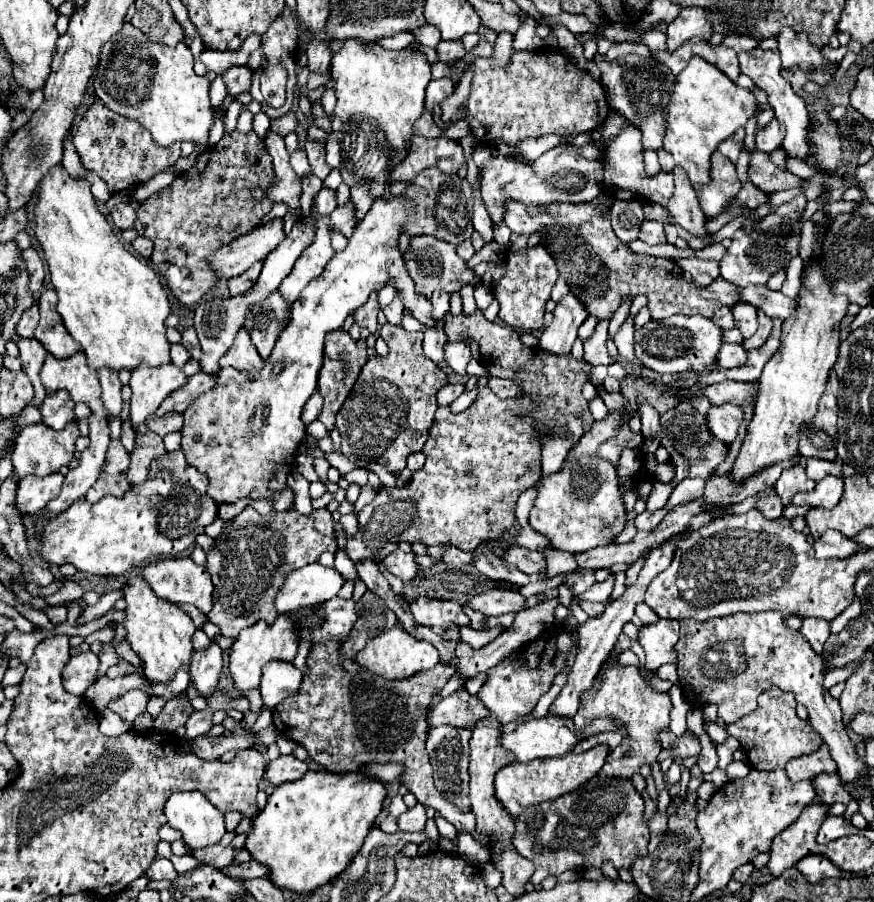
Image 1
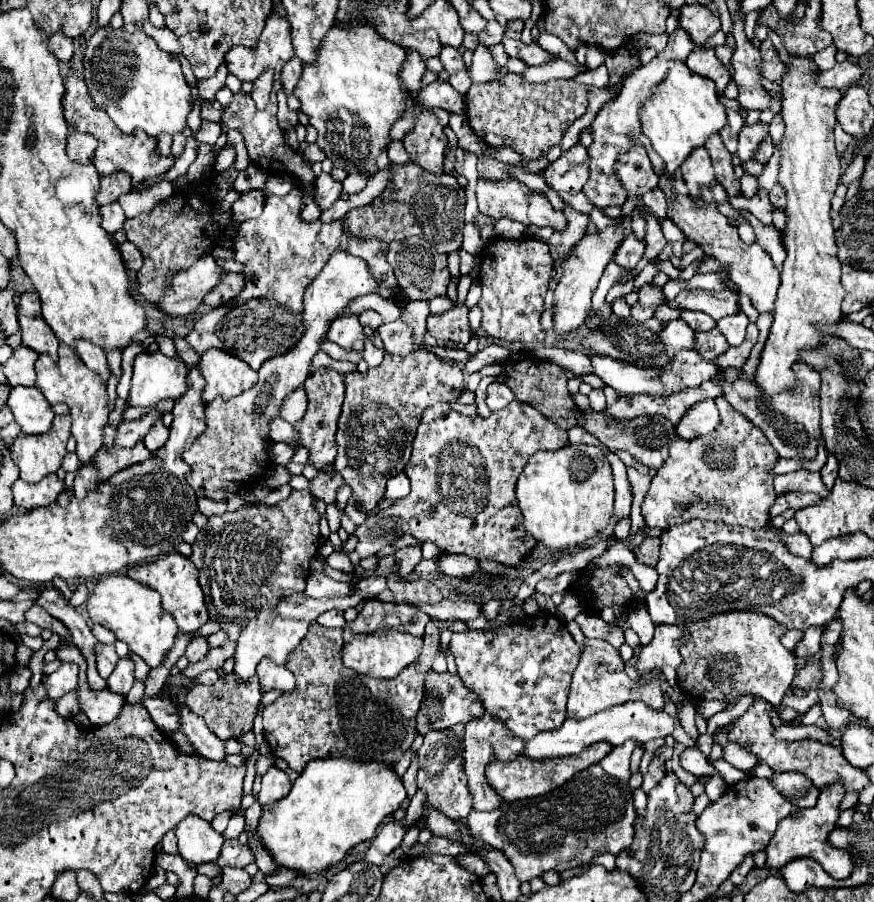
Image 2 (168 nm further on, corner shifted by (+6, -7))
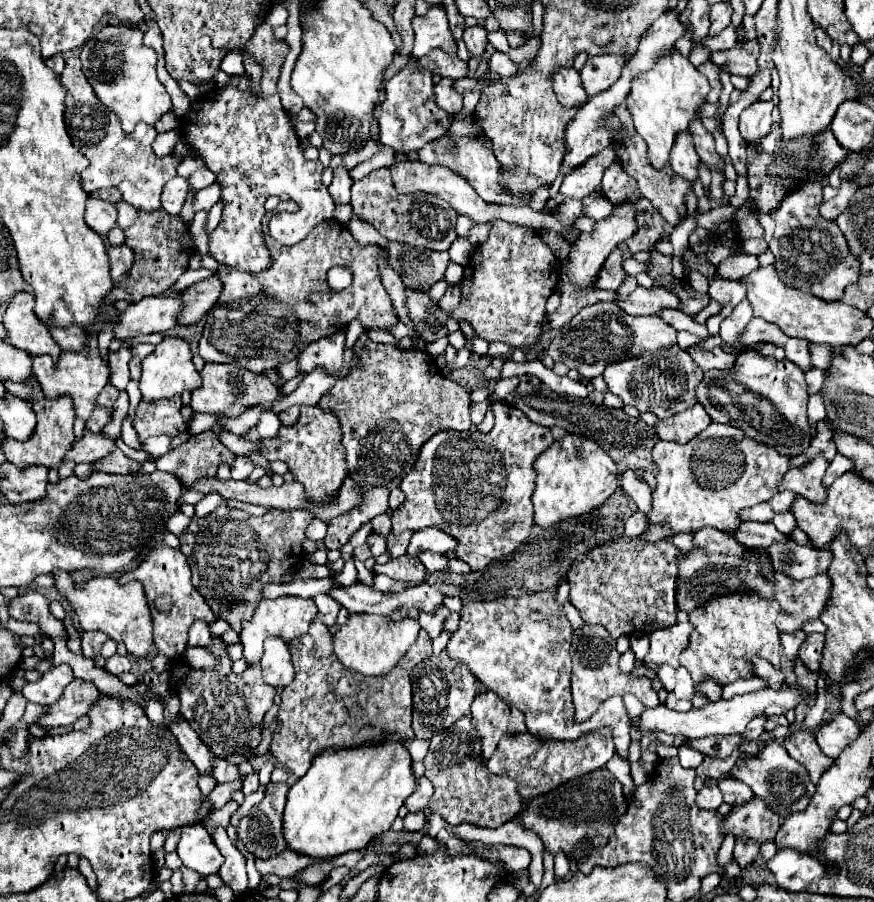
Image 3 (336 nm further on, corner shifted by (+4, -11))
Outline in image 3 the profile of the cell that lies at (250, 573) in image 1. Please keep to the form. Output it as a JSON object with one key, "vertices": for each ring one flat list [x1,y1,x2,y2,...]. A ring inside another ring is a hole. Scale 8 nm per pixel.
{"vertices":[[226,502,204,518,192,518,188,532,180,536,180,550,192,568,192,584,216,616,230,622,234,632,240,632,242,622,250,620,264,582,280,582,280,578,292,570,292,558,300,560,300,544,306,540,304,530,310,522,312,512,304,510,268,510,256,518,242,510,228,508]]}

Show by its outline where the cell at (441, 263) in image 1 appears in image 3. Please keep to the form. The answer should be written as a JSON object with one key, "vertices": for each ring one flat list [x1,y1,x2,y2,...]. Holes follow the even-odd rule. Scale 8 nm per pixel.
{"vertices":[[376,236,372,240,374,244,382,244,390,252,390,266,398,272,402,278,402,284,412,290,424,290,428,292,430,286,444,278,446,266,450,262,448,252,432,252,428,248,416,248,410,244,400,242,386,242,382,236]]}

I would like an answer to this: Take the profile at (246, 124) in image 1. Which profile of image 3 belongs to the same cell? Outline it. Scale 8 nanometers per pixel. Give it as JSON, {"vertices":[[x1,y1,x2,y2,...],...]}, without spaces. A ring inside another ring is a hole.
{"vertices":[[217,182,197,192,193,201,194,212,201,210,209,211,210,208,220,199,221,188]]}

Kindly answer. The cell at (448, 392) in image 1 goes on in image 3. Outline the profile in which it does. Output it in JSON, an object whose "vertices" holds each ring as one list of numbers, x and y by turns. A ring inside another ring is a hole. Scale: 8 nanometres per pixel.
{"vertices":[[488,400,486,402,480,402,480,404,474,404,470,408,470,418,472,418,472,424,480,424,486,416,486,410,488,410]]}

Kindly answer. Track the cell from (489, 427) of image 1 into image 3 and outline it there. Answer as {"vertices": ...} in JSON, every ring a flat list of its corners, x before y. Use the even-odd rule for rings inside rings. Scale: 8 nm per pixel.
{"vertices":[[496,400,492,408,495,418,492,432,438,432,436,436,432,436,432,440,424,444,424,448,420,448,420,456,412,472,404,476,400,484,400,489,405,494,404,504,392,514,394,532,416,532,428,526,436,526,452,534,460,542,456,548,456,556,462,558,472,570,482,570,492,560,512,554,520,544,530,538,534,516,530,496,534,492,536,478,532,464,536,456,554,442,548,428,530,422,520,410,510,408,506,402]]}

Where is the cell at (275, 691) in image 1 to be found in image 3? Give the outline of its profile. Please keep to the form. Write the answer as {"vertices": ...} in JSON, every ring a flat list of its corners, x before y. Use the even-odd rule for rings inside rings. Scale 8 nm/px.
{"vertices":[[268,638,264,642,264,656,260,660,264,682,274,688,284,688,294,680,292,654,286,640]]}

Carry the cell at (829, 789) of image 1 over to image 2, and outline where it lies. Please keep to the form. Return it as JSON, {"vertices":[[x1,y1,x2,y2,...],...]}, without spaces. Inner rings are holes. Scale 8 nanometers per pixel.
{"vertices":[[782,772,772,776,772,784,782,796,786,796,798,808,812,808,820,796,820,790,800,772]]}

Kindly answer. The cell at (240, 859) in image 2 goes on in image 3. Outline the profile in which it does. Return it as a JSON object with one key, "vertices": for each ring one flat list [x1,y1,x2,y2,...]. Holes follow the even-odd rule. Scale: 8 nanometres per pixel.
{"vertices":[[292,850,282,852,280,856,270,858,270,860,256,860,256,868,262,876,276,874,280,878,292,878,294,874,302,872,304,868,312,864,316,864,316,860,312,860,310,856,296,856,296,852]]}

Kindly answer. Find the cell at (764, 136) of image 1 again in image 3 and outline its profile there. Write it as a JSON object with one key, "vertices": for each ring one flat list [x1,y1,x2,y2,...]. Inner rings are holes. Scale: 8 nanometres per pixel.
{"vertices":[[756,102,740,114,740,134,748,144,764,138,772,126,772,102]]}

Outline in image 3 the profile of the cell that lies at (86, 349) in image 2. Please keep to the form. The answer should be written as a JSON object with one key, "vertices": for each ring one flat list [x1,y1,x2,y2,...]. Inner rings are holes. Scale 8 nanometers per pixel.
{"vertices":[[48,328,52,338,58,342,62,350,86,350,84,342,88,338,88,332,84,328]]}

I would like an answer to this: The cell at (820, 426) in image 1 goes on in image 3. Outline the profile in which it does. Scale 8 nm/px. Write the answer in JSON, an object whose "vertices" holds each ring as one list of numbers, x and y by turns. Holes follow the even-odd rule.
{"vertices":[[742,352,728,372,704,372,696,388,696,398,716,424,732,424,748,438,776,448,780,454,796,456,810,446,810,426,806,414,804,372,788,358,774,360,760,352]]}

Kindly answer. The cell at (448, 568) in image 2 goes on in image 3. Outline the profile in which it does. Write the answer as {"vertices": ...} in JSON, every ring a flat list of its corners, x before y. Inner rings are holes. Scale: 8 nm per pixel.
{"vertices":[[420,552,418,560,426,566,428,572,446,572,448,570,448,558,442,554,432,554,432,552]]}

